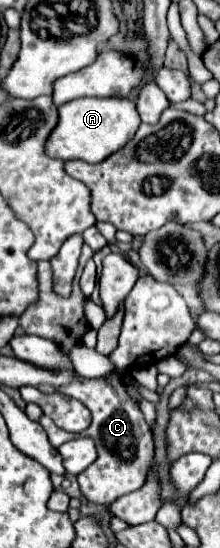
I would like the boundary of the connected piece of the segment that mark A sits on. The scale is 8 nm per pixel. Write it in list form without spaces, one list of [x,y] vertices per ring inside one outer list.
[[[76,98],[58,108],[60,120],[46,142],[46,154],[62,160],[86,160],[100,162],[120,150],[138,130],[140,116],[136,102],[130,98]]]

